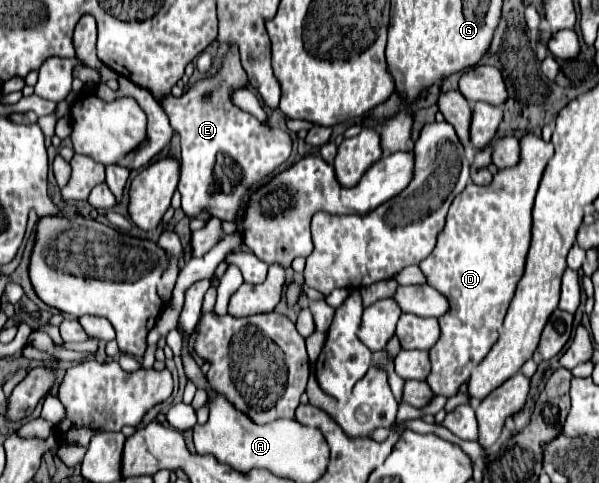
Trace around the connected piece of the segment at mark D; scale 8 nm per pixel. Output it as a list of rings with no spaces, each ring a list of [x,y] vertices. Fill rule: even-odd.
[[[524,134],[520,138],[518,166],[498,170],[488,186],[468,184],[454,198],[436,248],[418,264],[426,276],[426,284],[450,302],[450,310],[438,318],[440,338],[428,350],[432,370],[426,382],[436,396],[456,396],[460,384],[468,382],[472,370],[498,340],[508,304],[524,274],[534,196],[552,154],[552,142],[544,142],[536,134]]]

